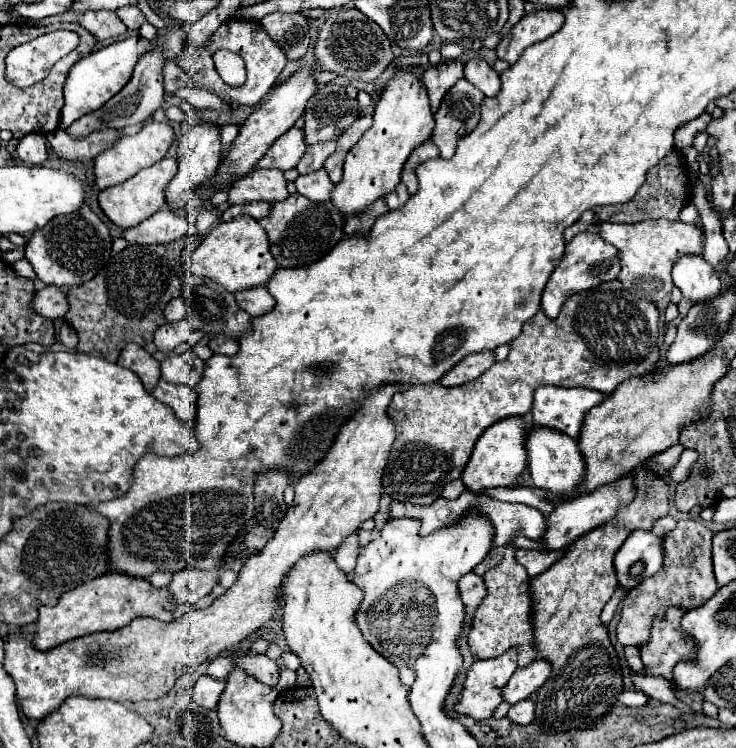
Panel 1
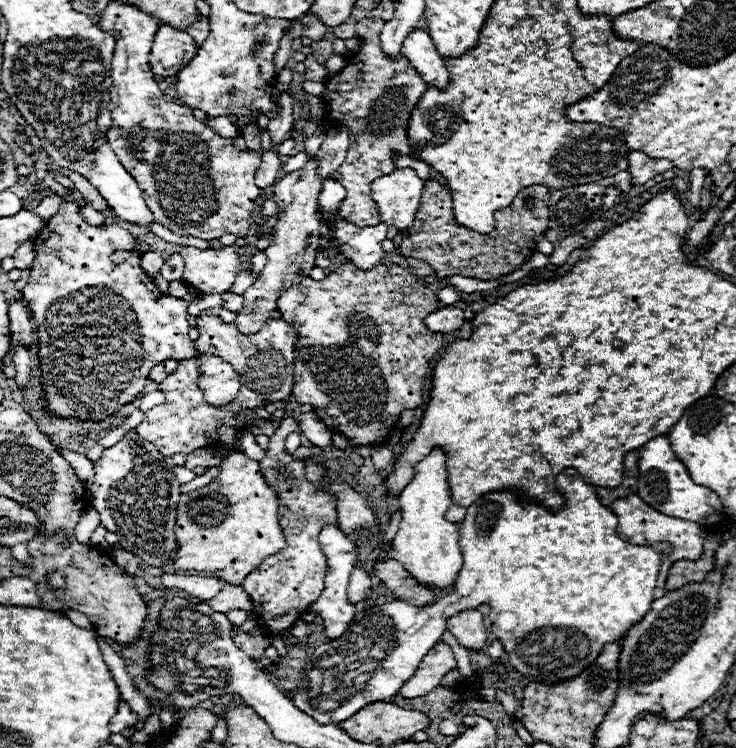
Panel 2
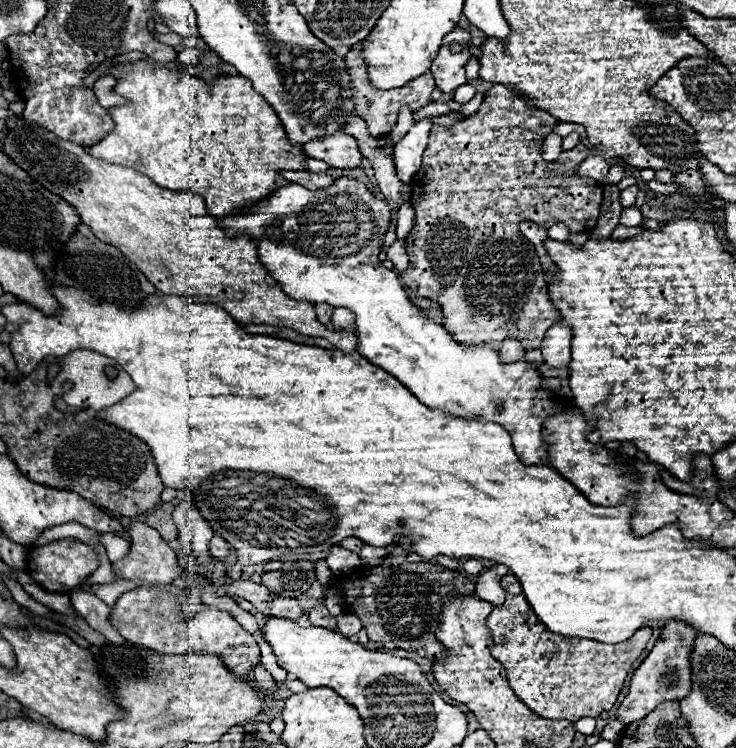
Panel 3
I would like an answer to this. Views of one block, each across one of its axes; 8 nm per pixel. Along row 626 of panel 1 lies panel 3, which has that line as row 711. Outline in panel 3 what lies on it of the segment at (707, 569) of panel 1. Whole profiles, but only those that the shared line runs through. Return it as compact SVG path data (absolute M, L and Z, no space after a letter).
M668 620L666 626L662 628L660 640L654 644L652 652L642 660L642 664L636 668L632 682L630 682L630 692L624 698L624 702L618 708L618 718L622 724L636 722L650 714L660 702L668 700L682 700L688 696L692 680L690 680L690 652L694 644L696 632L688 624L680 624L676 620Z

